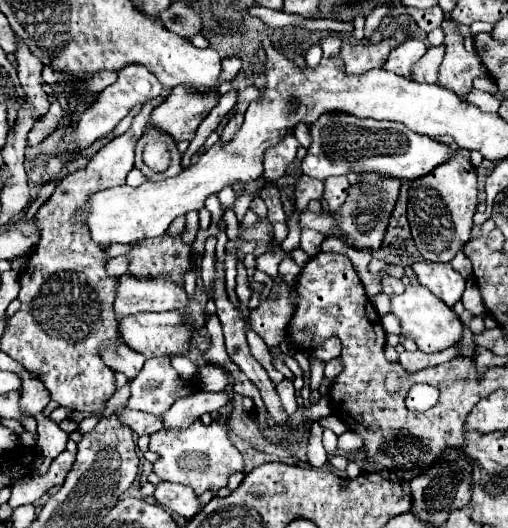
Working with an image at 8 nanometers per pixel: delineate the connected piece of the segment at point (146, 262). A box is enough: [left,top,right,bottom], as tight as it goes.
[130,235,192,283]

